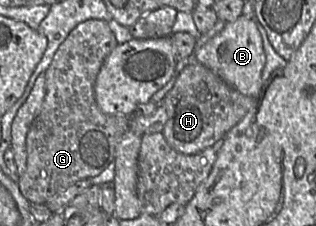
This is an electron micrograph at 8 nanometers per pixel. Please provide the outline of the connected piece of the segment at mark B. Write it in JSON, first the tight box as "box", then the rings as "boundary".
{"box":[194,16,266,99],"boundary":[[[241,16],[234,22],[226,23],[221,32],[194,52],[194,59],[243,95],[254,99],[259,97],[266,57],[262,39],[251,18]]]}

